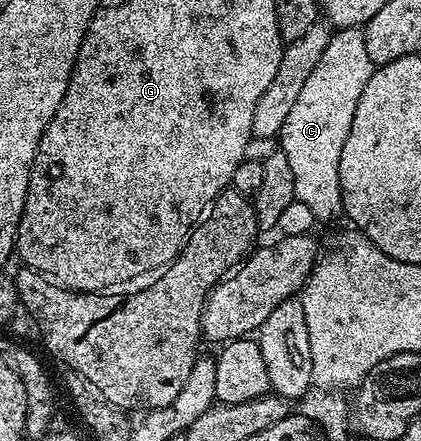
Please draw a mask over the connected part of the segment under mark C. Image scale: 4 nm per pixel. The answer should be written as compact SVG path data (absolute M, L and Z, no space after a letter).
M360 27L336 29L319 62L307 74L307 82L303 82L303 90L281 127L279 150L287 158L287 166L291 166L293 200L307 206L317 222L342 215L339 158L343 158L343 142L351 134L351 118L355 118L359 94L363 94L374 67L367 54L364 31Z

